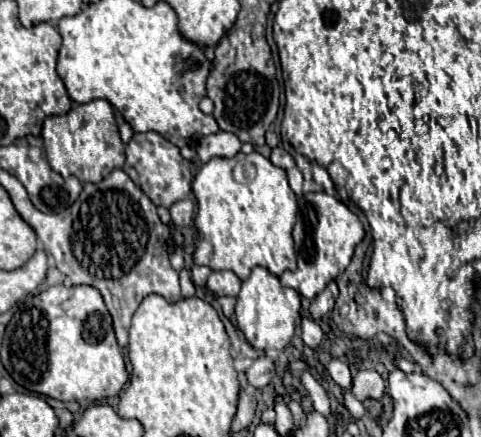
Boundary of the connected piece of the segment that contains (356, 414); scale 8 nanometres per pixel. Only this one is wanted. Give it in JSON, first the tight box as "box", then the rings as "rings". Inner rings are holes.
{"box":[344,393,366,421],"rings":[[[344,393],[344,407],[348,409],[348,413],[350,413],[350,419],[352,419],[352,421],[362,419],[362,417],[364,417],[364,413],[366,413],[364,405],[362,405],[356,397],[352,397],[352,393]]]}

